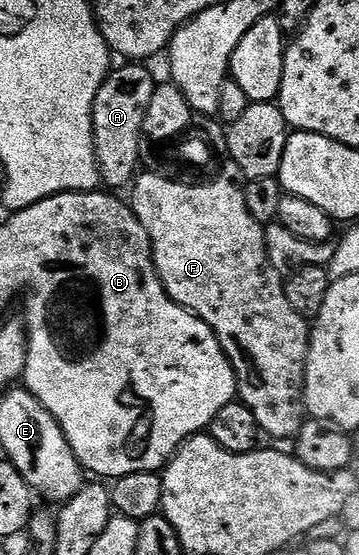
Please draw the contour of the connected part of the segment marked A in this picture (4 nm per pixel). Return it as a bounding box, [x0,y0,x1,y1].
[93,63,155,186]

